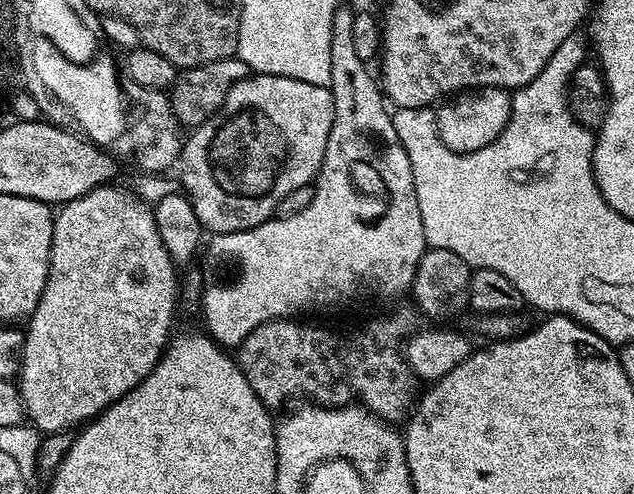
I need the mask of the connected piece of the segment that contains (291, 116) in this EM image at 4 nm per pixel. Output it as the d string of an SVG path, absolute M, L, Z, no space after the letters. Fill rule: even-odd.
M258 73L234 83L220 112L195 126L183 142L178 160L179 188L194 207L201 226L209 234L237 233L258 227L277 216L276 208L290 191L312 185L326 155L326 139L334 123L334 99L327 85L302 83L282 75Z

